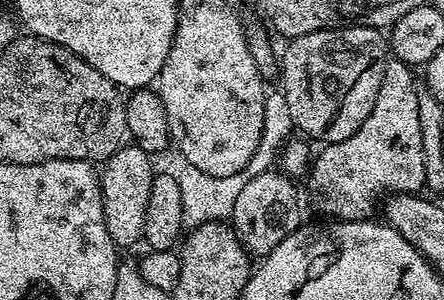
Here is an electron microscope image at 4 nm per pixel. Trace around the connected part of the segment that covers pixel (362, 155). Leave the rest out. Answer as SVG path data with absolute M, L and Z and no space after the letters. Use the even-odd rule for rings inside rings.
M393 58L387 59L384 66L383 81L380 82L380 90L376 96L375 105L372 106L371 113L368 114L364 122L360 123L360 128L356 130L351 137L345 138L344 141L327 143L322 149L323 152L313 157L312 163L308 169L310 175L310 200L314 203L314 208L318 212L323 212L323 217L333 218L334 220L369 220L375 215L380 201L396 192L413 192L421 193L426 188L426 159L424 158L424 142L420 138L420 106L418 105L419 85L414 85L414 76L411 65L400 62Z

